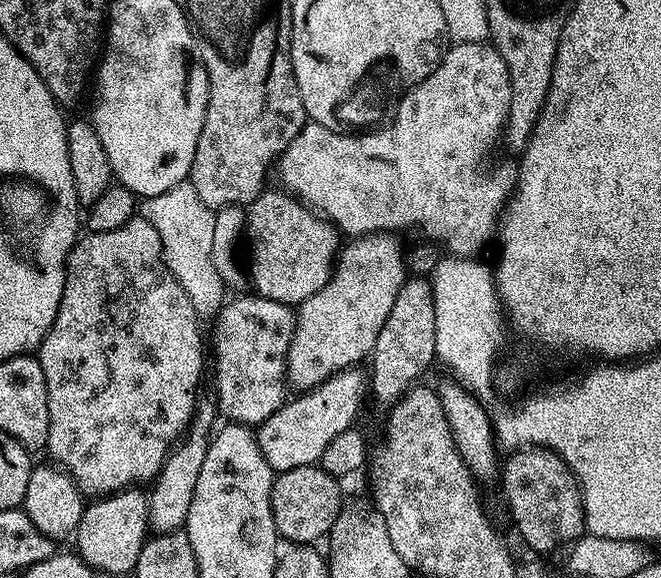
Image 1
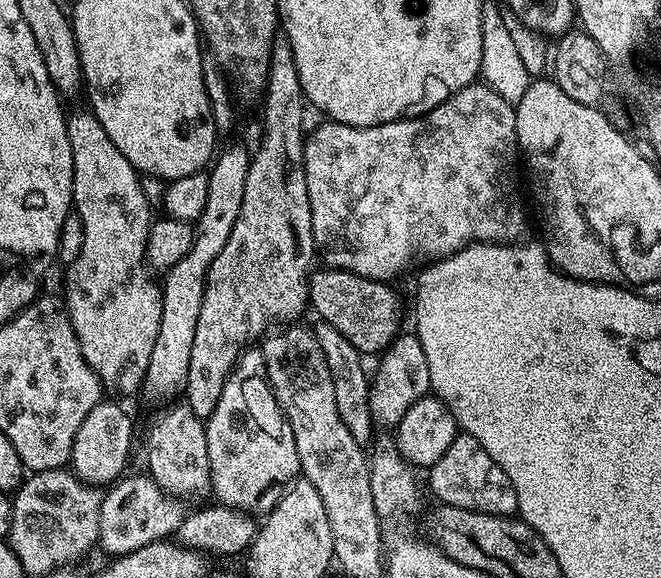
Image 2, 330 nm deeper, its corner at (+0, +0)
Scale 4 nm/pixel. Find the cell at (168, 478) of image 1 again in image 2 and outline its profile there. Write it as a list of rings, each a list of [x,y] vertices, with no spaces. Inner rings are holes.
[[[276,38],[270,50],[268,82],[262,93],[264,100],[264,122],[262,121],[262,139],[260,149],[251,153],[249,172],[246,174],[246,194],[242,194],[242,210],[238,210],[238,222],[222,246],[222,254],[214,258],[208,271],[208,281],[202,298],[202,314],[198,314],[198,326],[194,330],[194,350],[190,350],[190,370],[182,386],[183,399],[201,418],[214,414],[218,398],[222,398],[222,386],[235,368],[241,352],[253,343],[252,340],[263,337],[266,329],[275,320],[290,322],[294,316],[300,316],[309,307],[308,285],[312,259],[318,256],[318,249],[312,237],[312,215],[310,198],[304,173],[304,108],[306,101],[302,82],[298,78],[298,66],[294,66],[294,50],[286,38]]]

